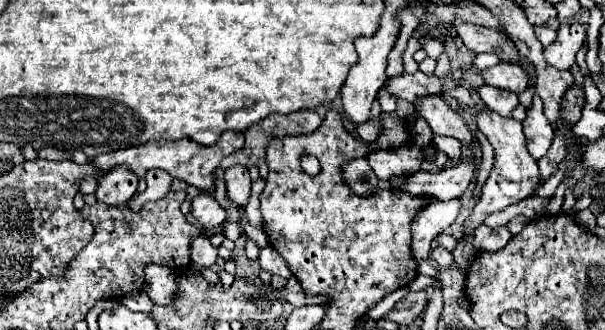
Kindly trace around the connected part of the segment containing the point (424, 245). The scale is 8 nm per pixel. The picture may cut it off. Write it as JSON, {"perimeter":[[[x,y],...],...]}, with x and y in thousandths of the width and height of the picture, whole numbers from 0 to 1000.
{"perimeter":[[[749,600],[739,612],[716,612],[712,624],[706,624],[689,648],[679,685],[679,709],[683,709],[679,752],[689,794],[709,788],[719,721],[755,667],[762,618],[765,618],[762,600]]]}

